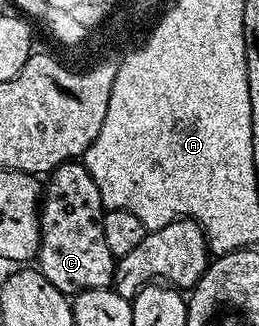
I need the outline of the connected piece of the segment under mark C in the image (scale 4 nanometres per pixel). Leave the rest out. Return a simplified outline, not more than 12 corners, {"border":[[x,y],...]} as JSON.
{"border":[[86,164],[46,180],[38,271],[68,294],[112,287]]}

